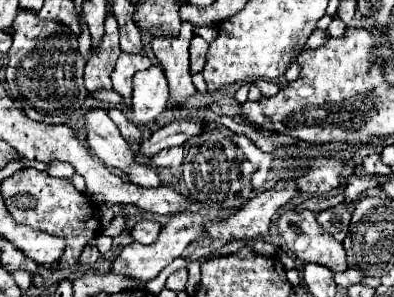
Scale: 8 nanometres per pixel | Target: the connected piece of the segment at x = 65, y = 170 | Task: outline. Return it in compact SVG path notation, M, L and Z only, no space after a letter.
M54 161L54 163L48 163L48 175L52 175L52 177L72 179L72 175L74 175L74 167L72 167L72 165L68 165L68 163Z

